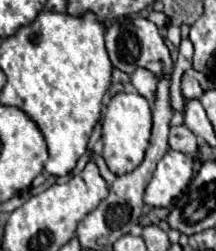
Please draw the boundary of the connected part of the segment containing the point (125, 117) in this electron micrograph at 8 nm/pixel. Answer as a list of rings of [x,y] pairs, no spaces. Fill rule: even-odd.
[[[120,92],[120,94],[110,98],[110,102],[106,106],[106,114],[102,118],[102,142],[104,142],[102,158],[106,160],[106,164],[110,166],[110,170],[114,174],[120,176],[120,174],[132,172],[132,168],[134,168],[132,163],[135,166],[141,164],[149,146],[151,129],[151,108],[144,100],[144,96],[134,94],[134,92],[130,92],[130,94]]]

